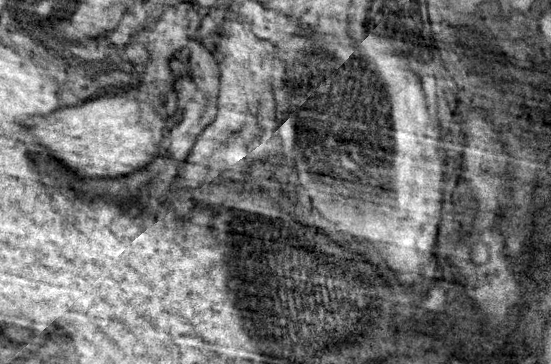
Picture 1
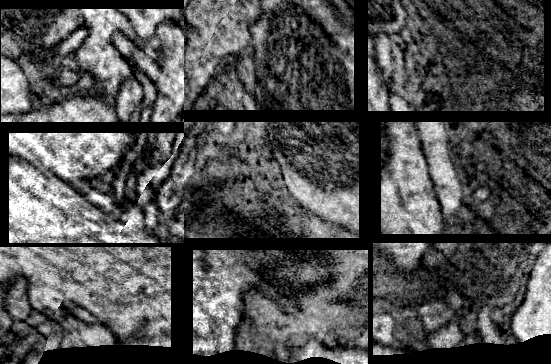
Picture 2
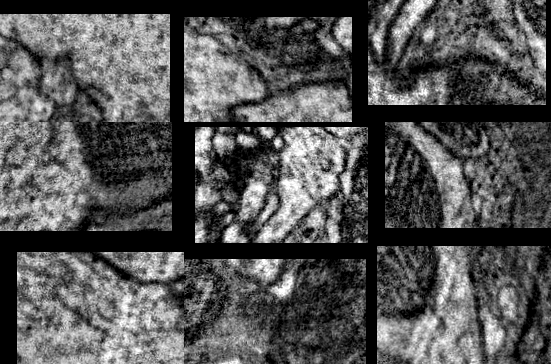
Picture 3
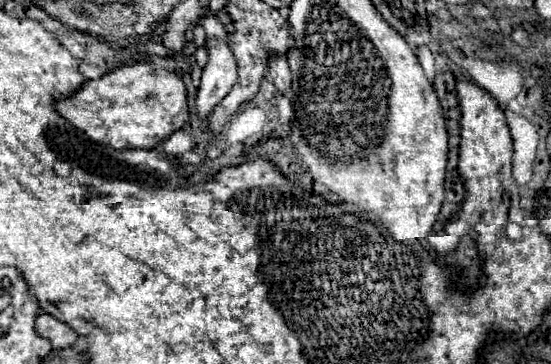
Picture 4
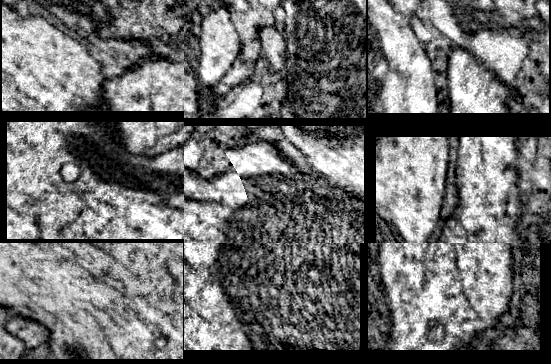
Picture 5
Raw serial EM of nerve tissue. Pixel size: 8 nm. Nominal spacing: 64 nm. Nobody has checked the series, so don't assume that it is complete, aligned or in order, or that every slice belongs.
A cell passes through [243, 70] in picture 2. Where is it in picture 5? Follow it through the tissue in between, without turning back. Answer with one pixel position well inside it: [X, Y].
[275, 48]

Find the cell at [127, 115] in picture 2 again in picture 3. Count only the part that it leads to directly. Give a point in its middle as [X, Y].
[204, 199]

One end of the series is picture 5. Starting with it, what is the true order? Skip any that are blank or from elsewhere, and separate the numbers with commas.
5, 4, 1, 3, 2

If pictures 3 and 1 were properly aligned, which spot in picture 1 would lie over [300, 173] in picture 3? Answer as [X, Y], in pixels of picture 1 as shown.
[240, 85]

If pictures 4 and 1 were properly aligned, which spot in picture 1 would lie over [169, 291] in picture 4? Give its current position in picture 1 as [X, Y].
[133, 304]

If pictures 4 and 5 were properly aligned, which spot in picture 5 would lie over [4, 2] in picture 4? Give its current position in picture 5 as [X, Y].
[18, 3]

